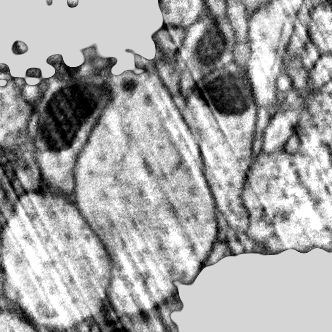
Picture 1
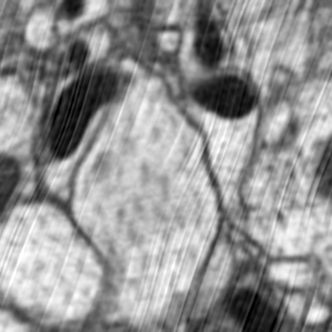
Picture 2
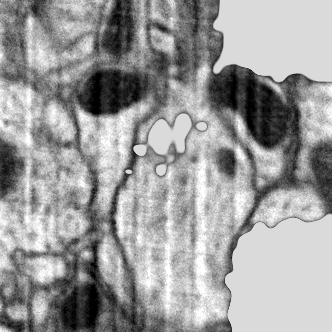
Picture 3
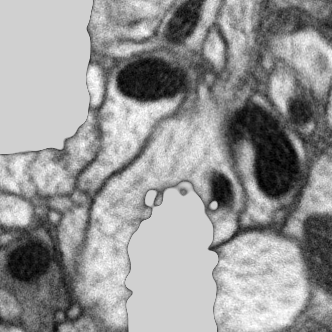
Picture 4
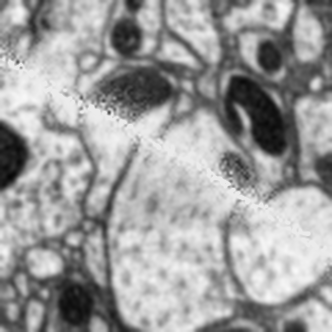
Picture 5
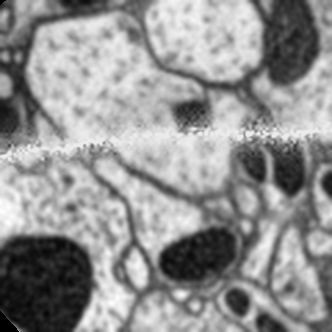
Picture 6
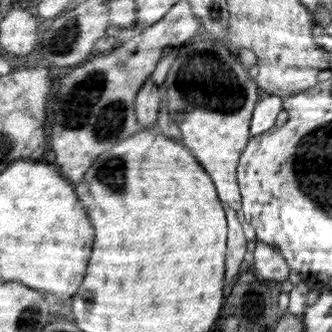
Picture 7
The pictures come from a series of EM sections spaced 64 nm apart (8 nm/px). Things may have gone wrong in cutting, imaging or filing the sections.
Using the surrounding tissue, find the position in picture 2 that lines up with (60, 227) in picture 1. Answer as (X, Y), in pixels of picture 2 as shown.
(54, 235)

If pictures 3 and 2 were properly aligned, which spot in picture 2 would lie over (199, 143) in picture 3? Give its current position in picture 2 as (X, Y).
(133, 140)

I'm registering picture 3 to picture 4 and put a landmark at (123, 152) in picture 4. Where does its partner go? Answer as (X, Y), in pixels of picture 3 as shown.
(118, 164)

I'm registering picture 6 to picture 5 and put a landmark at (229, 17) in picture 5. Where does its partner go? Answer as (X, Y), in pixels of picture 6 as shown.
(322, 245)

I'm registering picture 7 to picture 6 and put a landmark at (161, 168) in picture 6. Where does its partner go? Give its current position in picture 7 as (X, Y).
(191, 167)

